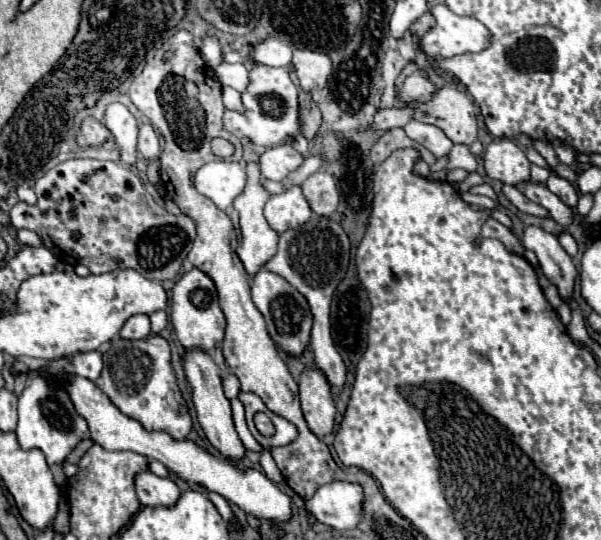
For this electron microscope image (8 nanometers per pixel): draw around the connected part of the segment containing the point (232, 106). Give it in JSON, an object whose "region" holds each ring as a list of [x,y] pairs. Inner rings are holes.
{"region":[[[224,88],[224,106],[228,110],[242,110],[242,100],[240,92],[234,88]]]}

